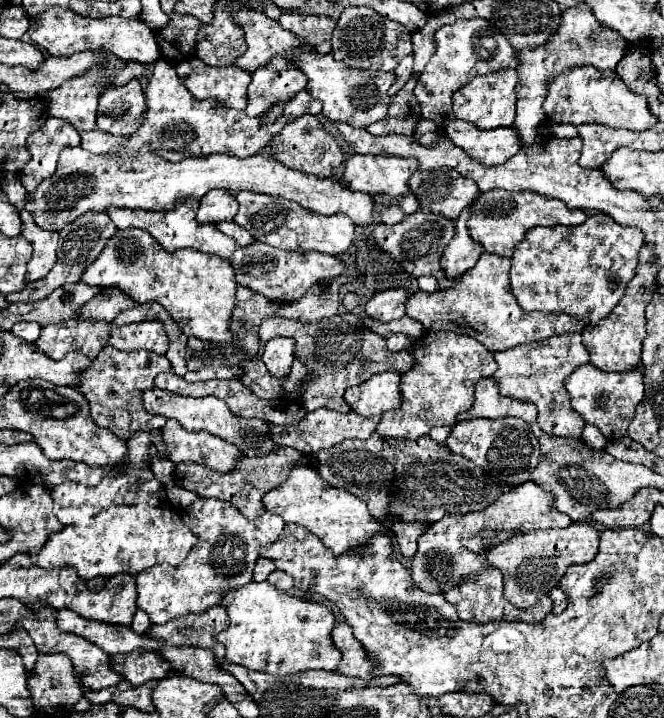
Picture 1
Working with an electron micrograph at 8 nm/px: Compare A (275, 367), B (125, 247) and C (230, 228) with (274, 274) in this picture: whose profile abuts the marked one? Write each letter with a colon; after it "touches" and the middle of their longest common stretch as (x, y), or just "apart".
A: apart
B: touches (233, 272)
C: touches (246, 245)

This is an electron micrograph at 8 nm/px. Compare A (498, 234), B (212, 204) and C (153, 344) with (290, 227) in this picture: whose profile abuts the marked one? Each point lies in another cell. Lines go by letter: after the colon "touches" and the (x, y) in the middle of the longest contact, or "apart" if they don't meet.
A: apart
B: touches (238, 207)
C: apart

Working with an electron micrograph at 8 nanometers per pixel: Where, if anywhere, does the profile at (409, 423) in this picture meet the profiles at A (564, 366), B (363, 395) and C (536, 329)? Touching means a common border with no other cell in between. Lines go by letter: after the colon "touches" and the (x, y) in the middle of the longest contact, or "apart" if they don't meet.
A: touches (496, 363)
B: touches (399, 396)
C: touches (463, 333)

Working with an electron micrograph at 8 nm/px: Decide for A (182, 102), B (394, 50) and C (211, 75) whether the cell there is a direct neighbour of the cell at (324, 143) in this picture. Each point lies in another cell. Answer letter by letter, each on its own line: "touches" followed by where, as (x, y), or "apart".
A: touches (292, 122)
B: apart
C: apart

